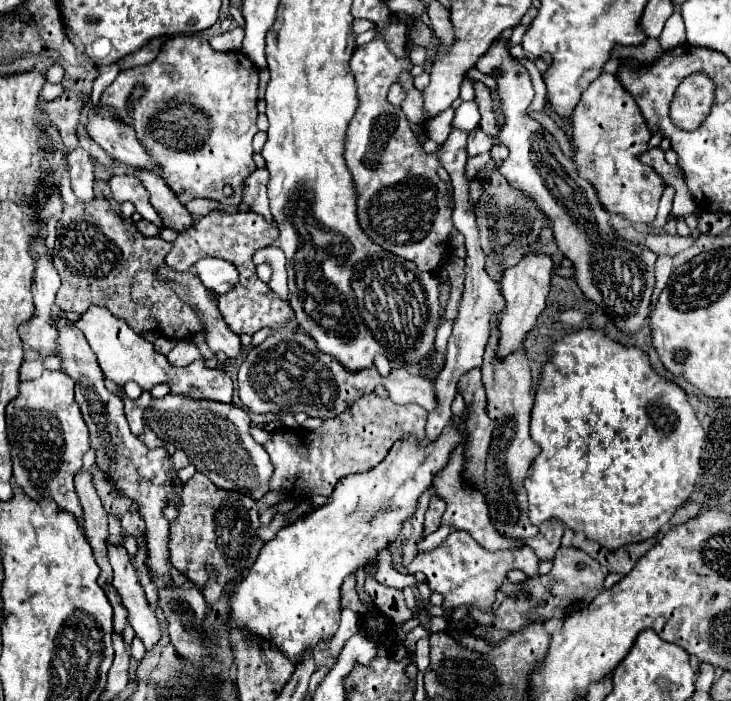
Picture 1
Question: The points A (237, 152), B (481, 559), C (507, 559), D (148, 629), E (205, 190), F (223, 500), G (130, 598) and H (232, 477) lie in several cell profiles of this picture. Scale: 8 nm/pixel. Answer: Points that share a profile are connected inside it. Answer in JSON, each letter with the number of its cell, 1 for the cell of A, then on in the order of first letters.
{"A":1,"B":2,"C":2,"D":3,"E":1,"F":4,"G":3,"H":5}

